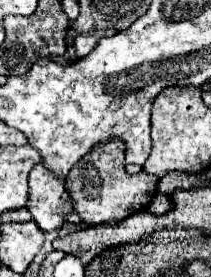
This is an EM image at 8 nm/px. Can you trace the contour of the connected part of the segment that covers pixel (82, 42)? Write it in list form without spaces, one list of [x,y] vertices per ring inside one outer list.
[[[106,29],[106,31],[88,31],[88,33],[82,33],[74,39],[74,47],[76,47],[76,55],[82,59],[86,57],[98,43],[98,39],[102,37],[112,37],[116,31],[114,29]]]

